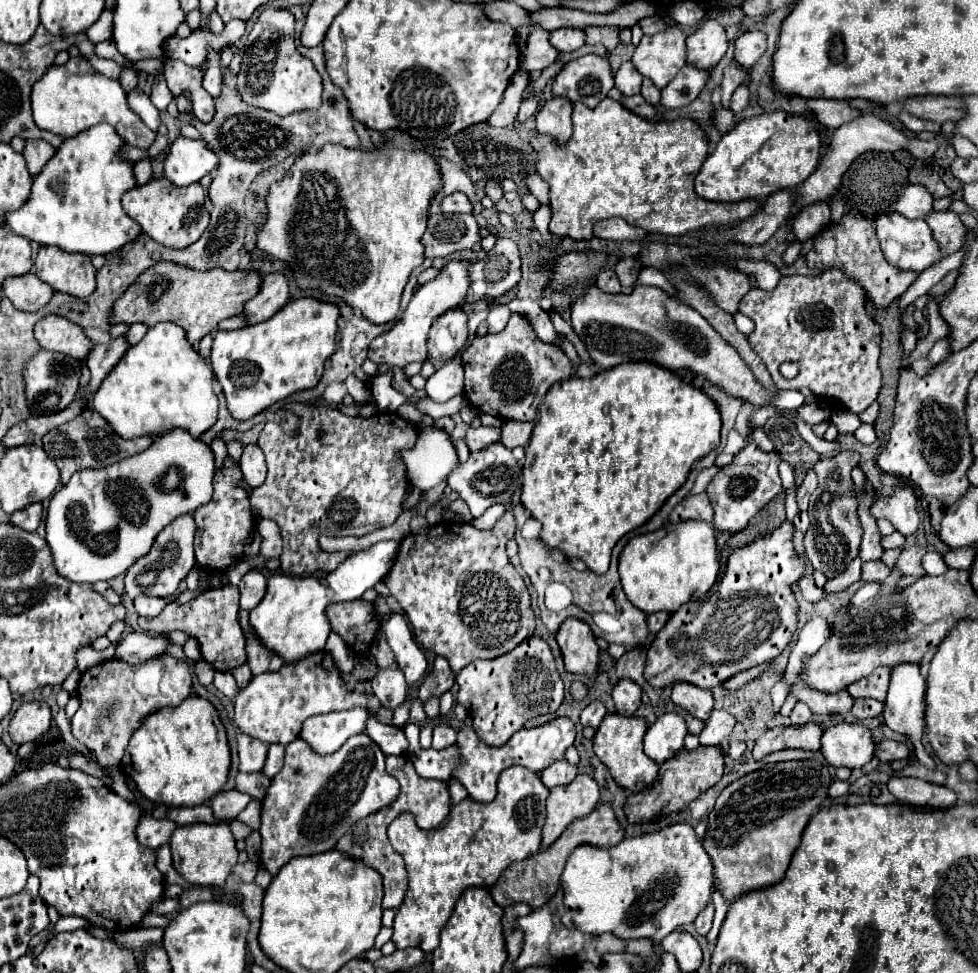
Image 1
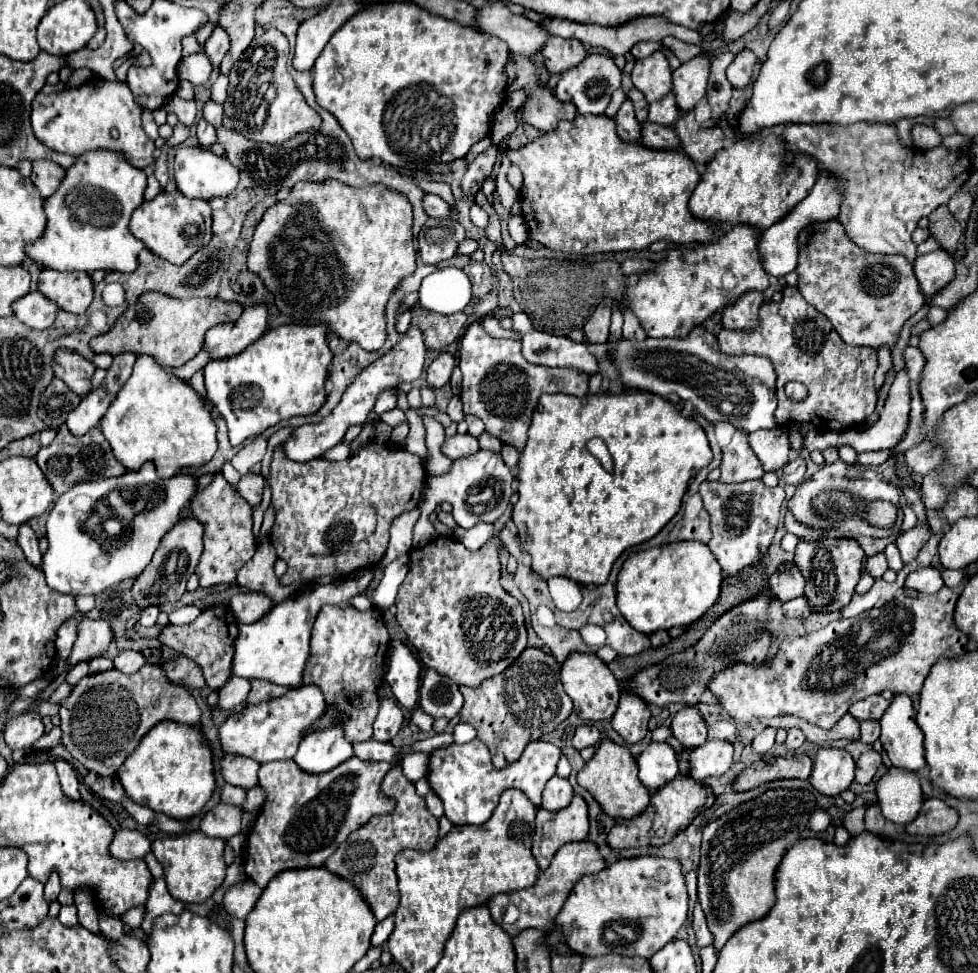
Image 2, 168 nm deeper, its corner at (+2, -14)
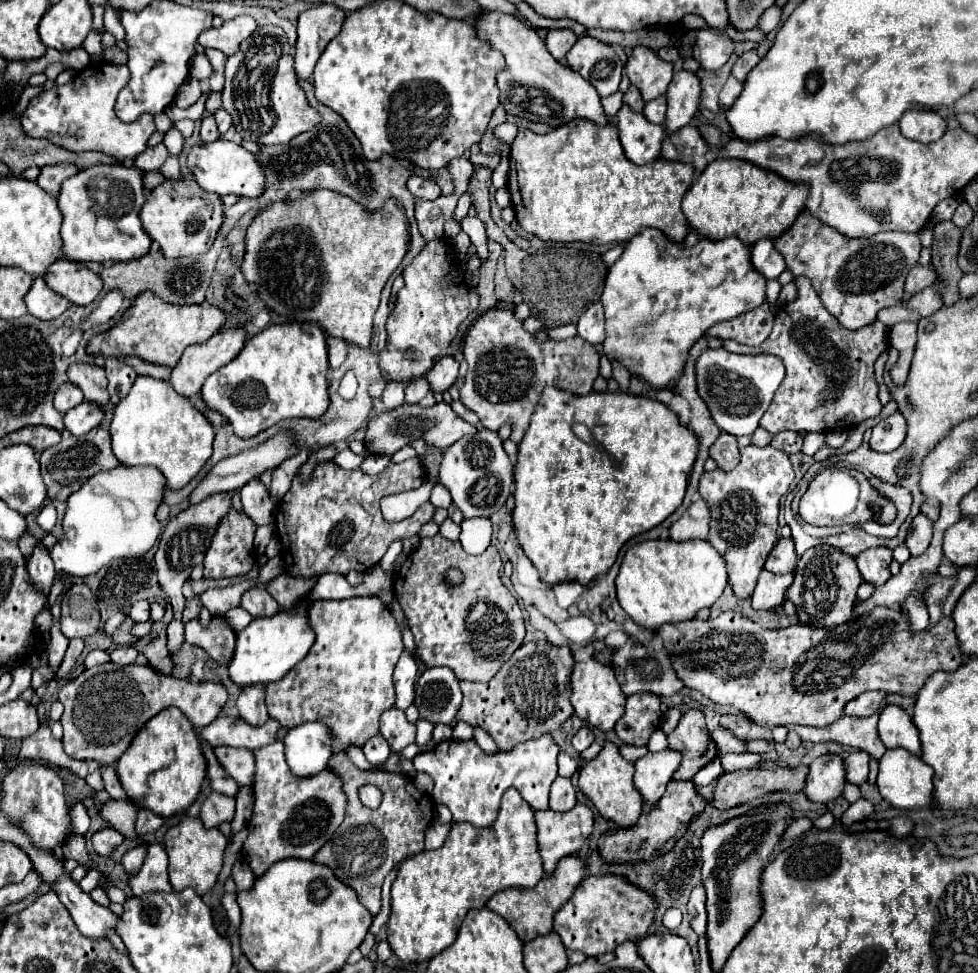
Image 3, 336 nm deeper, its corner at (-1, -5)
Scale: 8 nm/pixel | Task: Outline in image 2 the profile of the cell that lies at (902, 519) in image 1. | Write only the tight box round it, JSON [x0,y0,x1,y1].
[896,526,930,564]

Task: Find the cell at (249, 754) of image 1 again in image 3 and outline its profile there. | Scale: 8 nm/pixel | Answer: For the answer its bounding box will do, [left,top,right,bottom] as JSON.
[215,747,255,785]

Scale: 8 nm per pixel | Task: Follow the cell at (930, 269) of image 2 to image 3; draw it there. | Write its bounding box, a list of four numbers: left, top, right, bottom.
[905,265,935,295]

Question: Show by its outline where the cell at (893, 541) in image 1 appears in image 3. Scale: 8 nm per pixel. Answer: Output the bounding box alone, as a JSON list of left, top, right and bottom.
[855,547,893,587]

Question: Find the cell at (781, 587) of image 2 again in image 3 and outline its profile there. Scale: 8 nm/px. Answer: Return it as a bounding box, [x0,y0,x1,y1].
[765,539,797,573]

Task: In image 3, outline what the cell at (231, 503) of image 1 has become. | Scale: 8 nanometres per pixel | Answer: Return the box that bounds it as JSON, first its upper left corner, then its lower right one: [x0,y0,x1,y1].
[205,509,255,579]

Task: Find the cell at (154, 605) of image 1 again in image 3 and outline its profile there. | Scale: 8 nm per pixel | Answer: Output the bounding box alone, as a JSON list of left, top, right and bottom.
[127,601,149,623]

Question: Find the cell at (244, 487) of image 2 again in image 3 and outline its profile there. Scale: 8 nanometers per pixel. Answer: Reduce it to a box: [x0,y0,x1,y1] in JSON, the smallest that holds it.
[239,479,277,525]

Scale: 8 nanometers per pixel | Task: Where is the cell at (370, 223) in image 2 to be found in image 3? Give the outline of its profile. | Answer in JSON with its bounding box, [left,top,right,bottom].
[241,191,409,347]

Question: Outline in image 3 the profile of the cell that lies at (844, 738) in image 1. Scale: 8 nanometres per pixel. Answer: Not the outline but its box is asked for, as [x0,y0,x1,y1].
[803,755,847,805]

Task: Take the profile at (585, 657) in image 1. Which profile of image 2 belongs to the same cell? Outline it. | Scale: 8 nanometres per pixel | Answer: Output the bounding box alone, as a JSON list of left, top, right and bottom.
[562,652,620,720]

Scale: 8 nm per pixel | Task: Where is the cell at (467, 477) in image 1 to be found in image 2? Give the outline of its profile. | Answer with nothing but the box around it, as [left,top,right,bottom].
[413,450,514,548]

